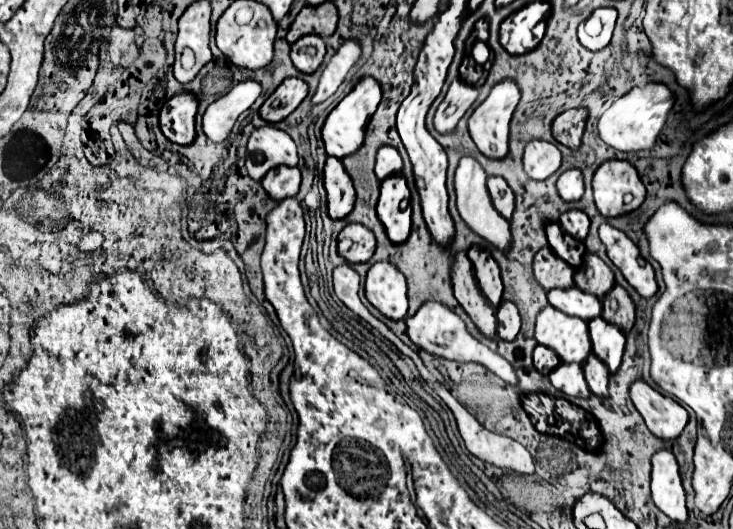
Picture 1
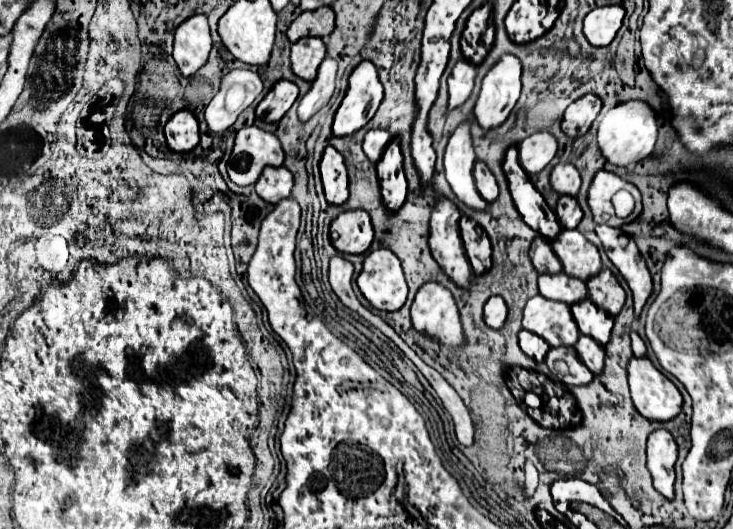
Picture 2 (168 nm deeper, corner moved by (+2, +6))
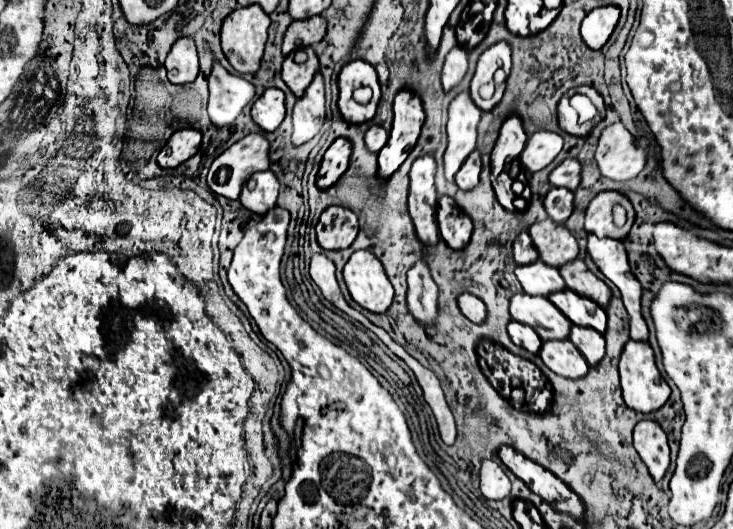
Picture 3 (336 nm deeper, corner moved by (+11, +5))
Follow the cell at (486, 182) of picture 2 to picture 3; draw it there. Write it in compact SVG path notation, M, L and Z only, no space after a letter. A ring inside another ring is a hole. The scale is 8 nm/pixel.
M475 150L463 162L461 170L455 176L455 182L461 190L473 190L479 184L479 174L481 174L481 154L479 154L479 150Z

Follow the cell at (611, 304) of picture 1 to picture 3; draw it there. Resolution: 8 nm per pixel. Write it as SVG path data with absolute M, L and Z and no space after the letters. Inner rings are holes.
M581 258L563 264L563 266L559 268L559 272L561 272L561 276L565 278L567 288L575 290L575 292L581 294L581 296L587 296L587 298L595 300L595 302L601 304L603 308L609 304L609 300L611 300L611 288L609 288L601 278L597 278L597 276L587 268L587 264L585 264Z

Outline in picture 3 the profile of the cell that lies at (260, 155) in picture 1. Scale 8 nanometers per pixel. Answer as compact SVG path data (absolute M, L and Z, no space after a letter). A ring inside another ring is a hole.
M249 134L217 156L209 168L209 188L229 200L237 200L253 172L269 170L269 142L261 134Z

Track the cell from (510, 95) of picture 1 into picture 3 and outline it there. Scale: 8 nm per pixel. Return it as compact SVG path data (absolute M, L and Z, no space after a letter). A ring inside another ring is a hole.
M497 42L497 44L489 46L489 48L479 56L477 70L475 70L475 76L473 76L473 80L471 80L471 98L473 98L473 102L475 102L483 112L493 110L495 104L497 104L497 102L501 100L501 96L503 96L503 86L497 86L493 98L489 98L489 100L483 100L483 98L479 96L479 86L493 82L493 74L495 74L499 68L501 68L505 74L509 74L509 70L511 70L511 46L505 44L505 42Z

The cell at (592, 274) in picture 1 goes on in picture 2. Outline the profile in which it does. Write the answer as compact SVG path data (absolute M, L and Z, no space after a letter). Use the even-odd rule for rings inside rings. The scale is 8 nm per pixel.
M562 229L558 239L552 241L552 249L570 277L586 281L590 275L598 275L598 271L604 267L596 245L576 229Z

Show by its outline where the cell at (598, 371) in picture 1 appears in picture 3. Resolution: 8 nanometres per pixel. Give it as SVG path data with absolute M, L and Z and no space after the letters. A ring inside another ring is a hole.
M573 326L569 340L579 348L591 366L595 366L605 356L605 338L601 332L593 332L593 328Z

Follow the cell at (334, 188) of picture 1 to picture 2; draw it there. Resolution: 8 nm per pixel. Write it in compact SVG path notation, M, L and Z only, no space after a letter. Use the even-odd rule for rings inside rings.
M326 147L324 151L322 161L320 161L320 175L322 175L326 201L330 205L346 203L346 197L350 195L348 175L346 175L344 159L334 147Z

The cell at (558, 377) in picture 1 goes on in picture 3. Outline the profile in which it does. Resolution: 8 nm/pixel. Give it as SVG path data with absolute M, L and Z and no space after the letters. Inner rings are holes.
M569 338L543 342L539 356L543 358L547 368L551 368L555 374L565 378L583 378L589 370L585 356L577 352L575 344Z

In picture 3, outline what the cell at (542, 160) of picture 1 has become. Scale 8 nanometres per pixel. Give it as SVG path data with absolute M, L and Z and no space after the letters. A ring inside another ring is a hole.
M539 130L533 136L529 136L527 146L521 154L521 164L531 172L543 170L557 158L561 150L563 150L563 138L557 132Z

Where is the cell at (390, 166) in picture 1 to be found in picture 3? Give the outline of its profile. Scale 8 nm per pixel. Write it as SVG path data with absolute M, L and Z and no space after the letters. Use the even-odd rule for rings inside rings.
M373 124L373 126L367 130L367 134L365 134L365 144L367 144L367 148L369 148L371 152L379 152L379 150L385 146L387 138L389 138L389 132L387 132L383 126Z

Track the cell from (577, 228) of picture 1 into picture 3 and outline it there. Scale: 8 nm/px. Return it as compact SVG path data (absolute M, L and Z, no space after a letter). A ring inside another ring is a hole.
M553 188L545 196L545 210L555 222L567 222L573 214L573 200L575 194L569 188Z

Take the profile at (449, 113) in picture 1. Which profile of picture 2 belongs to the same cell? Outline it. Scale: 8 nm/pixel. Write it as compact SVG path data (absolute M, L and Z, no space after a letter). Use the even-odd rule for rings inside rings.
M460 59L450 77L448 77L448 91L450 91L450 99L448 99L448 109L456 109L460 107L472 93L474 89L474 77L476 77L476 65Z

